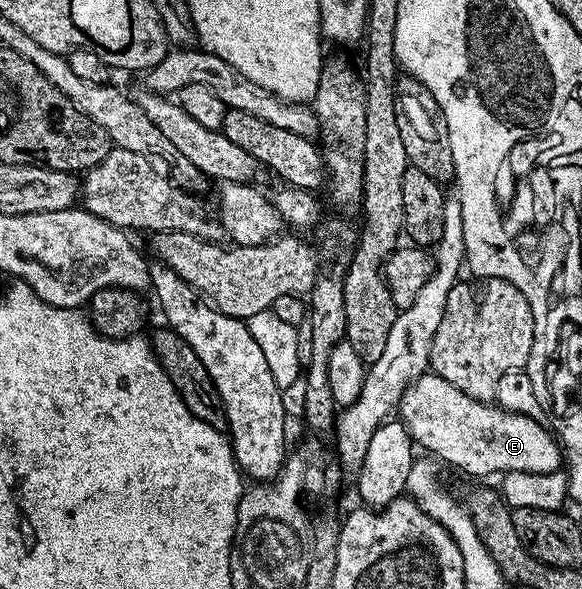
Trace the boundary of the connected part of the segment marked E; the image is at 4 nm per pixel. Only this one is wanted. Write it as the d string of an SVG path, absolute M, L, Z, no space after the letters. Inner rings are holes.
M433 373L424 374L408 385L402 400L398 403L396 415L406 427L413 442L419 448L422 446L426 450L423 452L429 453L443 464L446 462L448 466L463 471L466 475L497 475L498 477L510 471L548 474L557 472L564 463L564 451L559 440L549 430L546 432L537 418L518 415L516 412L506 411L493 402L482 403L479 399L468 397L468 393L456 389L456 385L448 385L444 377Z

